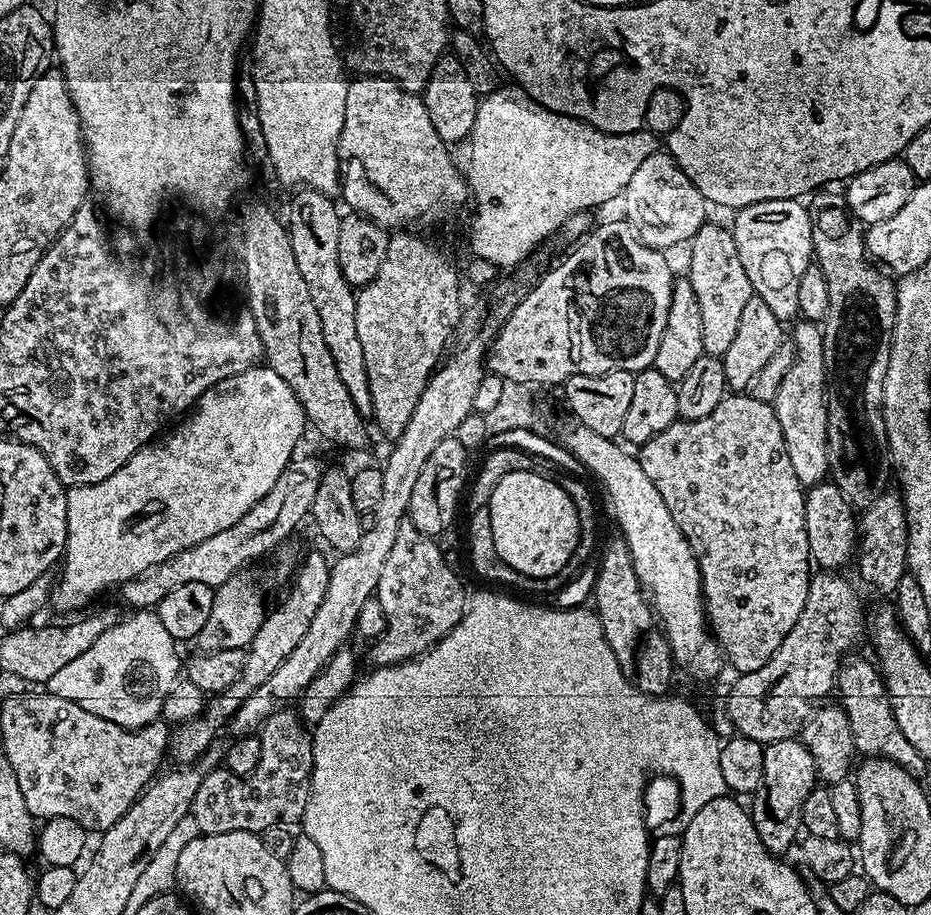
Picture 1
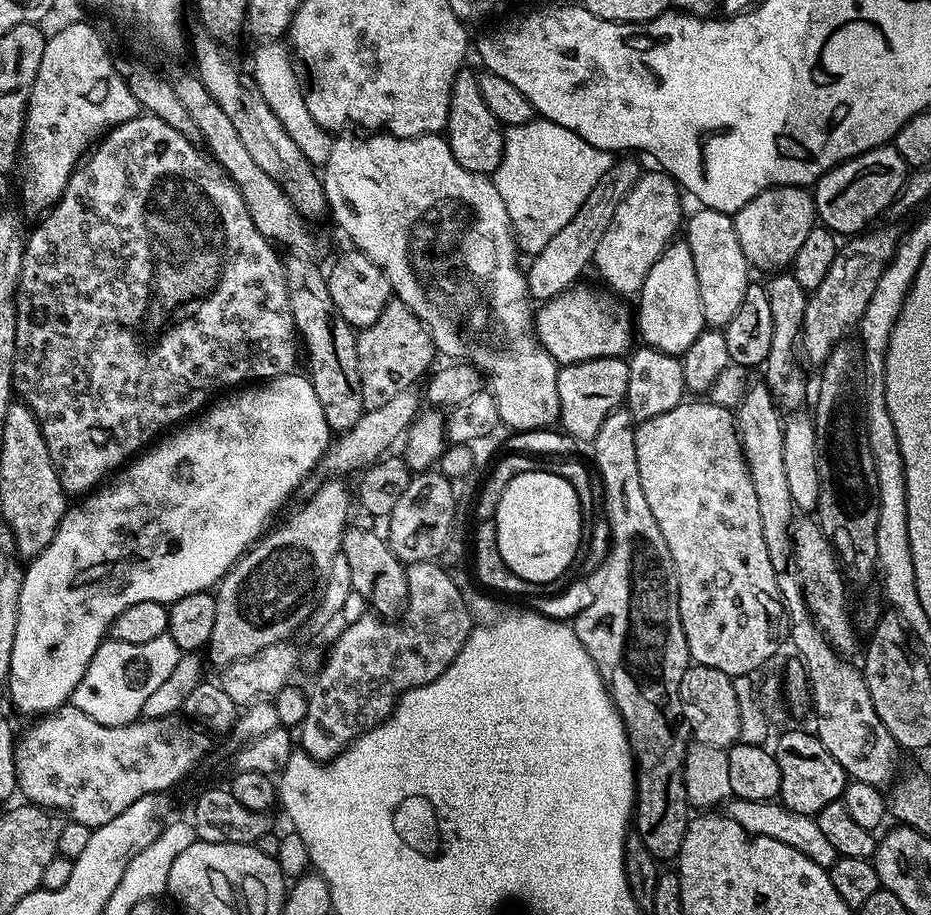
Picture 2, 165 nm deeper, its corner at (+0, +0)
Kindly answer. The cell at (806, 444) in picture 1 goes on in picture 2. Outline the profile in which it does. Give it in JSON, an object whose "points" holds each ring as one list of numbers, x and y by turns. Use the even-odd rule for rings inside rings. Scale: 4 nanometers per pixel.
{"points":[[790,272,775,273,765,281,764,285,770,300,770,314,773,315,773,337,770,338,770,351,762,368,765,370,763,379,781,409,800,410,803,409,800,407,808,396,808,384,803,380,802,370,797,363,800,363,798,345,800,332,804,326,808,293]]}

